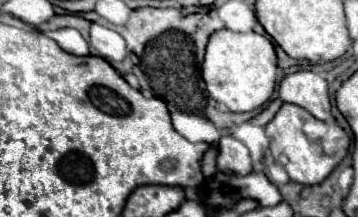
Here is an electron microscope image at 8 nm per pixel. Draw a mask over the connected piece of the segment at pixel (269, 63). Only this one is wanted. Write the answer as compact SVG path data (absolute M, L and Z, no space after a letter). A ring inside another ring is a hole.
M219 30L209 38L205 62L203 62L203 80L207 84L207 92L213 100L223 104L231 112L251 112L263 106L273 90L277 80L277 56L269 38L247 32L231 32Z

